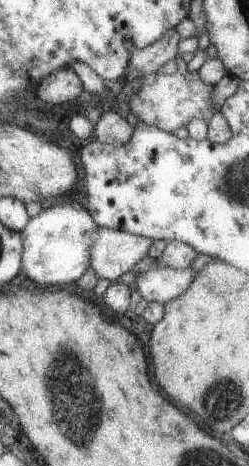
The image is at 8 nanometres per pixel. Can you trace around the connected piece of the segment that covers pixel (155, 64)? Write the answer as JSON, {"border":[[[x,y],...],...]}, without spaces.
{"border":[[[171,28],[167,30],[159,40],[153,42],[146,48],[130,48],[129,60],[127,60],[127,66],[125,66],[125,72],[123,72],[121,80],[133,69],[141,71],[143,75],[157,73],[157,70],[159,70],[165,62],[179,55],[179,42],[180,38],[175,28]]]}

